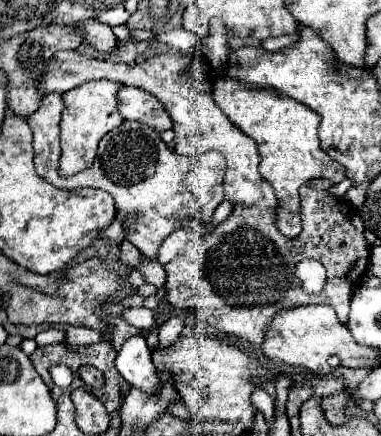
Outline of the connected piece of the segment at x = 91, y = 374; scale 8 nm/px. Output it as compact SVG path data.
M90 365L80 367L80 377L84 379L84 383L88 387L102 387L104 385L103 374L98 369L90 367Z

